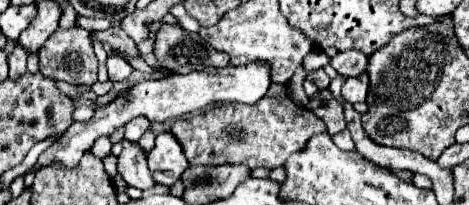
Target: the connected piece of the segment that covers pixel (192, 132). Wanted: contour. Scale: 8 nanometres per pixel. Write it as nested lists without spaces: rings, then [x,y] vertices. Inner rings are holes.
[[[272,84],[266,96],[256,104],[218,104],[190,118],[178,118],[170,126],[170,134],[180,142],[192,166],[244,164],[248,168],[264,166],[268,170],[280,168],[286,156],[302,150],[306,140],[318,132],[326,132],[326,124],[308,108],[294,104],[286,86]]]

